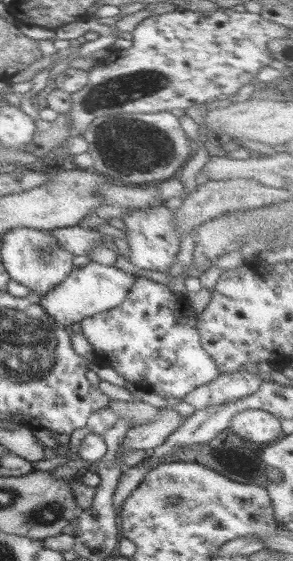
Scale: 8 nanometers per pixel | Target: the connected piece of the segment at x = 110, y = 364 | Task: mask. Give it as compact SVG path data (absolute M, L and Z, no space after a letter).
M135 277L128 294L125 294L124 300L118 306L82 319L80 328L82 336L92 346L95 357L108 361L98 362L100 367L113 369L126 383L129 382L143 391L153 392L163 399L182 399L194 388L209 384L219 376L214 362L200 347L194 320L196 315L187 296L175 295L168 286L145 277Z

